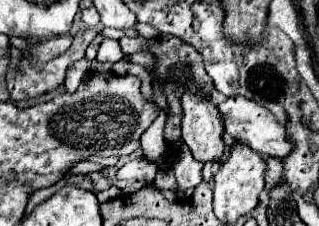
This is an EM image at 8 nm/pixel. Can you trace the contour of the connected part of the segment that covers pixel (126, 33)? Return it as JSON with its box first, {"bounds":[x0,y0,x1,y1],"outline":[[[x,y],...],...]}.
{"bounds":[101,27,138,40],"outline":[[[108,27],[103,29],[101,34],[105,38],[110,38],[114,40],[119,40],[122,37],[134,38],[138,36],[138,33],[135,30],[130,30],[130,29],[118,30],[118,29],[108,28]]]}

